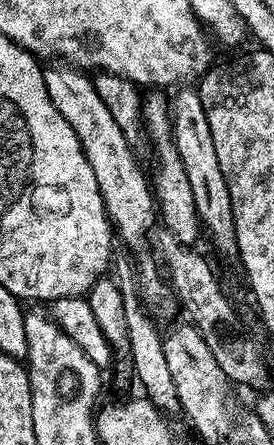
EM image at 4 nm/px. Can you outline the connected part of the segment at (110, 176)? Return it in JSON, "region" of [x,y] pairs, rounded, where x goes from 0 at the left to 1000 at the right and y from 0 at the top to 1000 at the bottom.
{"region":[[[190,142],[161,155],[168,204],[182,213],[182,231],[212,240],[212,258],[255,276],[255,294],[285,312],[314,357],[328,366],[328,384],[343,384],[343,402],[358,402],[358,429],[372,438],[380,470],[420,530],[438,533],[482,560],[511,560],[544,548],[558,521],[562,497],[562,425],[526,400],[526,389],[496,366],[489,339],[460,321],[445,290],[416,276],[416,258],[387,231],[358,216],[347,180],[310,157],[281,155],[245,142]]]}

